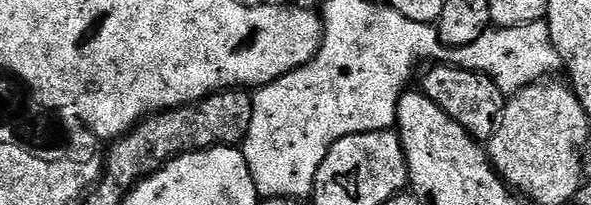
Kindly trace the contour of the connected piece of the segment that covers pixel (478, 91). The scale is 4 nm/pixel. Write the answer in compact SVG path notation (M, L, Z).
M439 63L431 68L434 69L420 84L422 93L432 98L432 102L436 102L436 106L440 106L440 110L444 110L444 114L455 120L469 136L473 136L479 142L489 141L500 122L507 101L507 97L498 89L496 82L492 82L492 78L482 72L452 68L449 64Z

